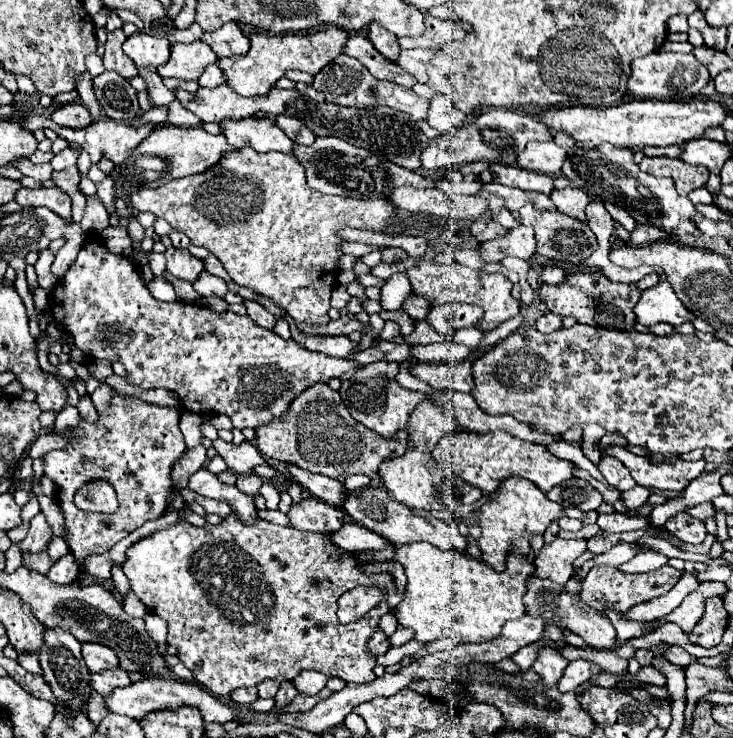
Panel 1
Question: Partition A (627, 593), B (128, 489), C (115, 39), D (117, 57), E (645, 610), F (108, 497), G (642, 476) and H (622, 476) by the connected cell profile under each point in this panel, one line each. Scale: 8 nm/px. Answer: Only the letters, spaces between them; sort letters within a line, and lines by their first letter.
A
B
C D
E
F
G
H

